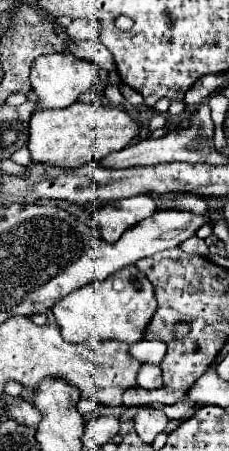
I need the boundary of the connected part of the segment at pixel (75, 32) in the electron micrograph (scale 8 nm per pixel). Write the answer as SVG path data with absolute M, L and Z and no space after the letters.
M72 20L72 24L66 28L66 34L72 40L92 40L100 36L100 26L94 26L88 20Z

